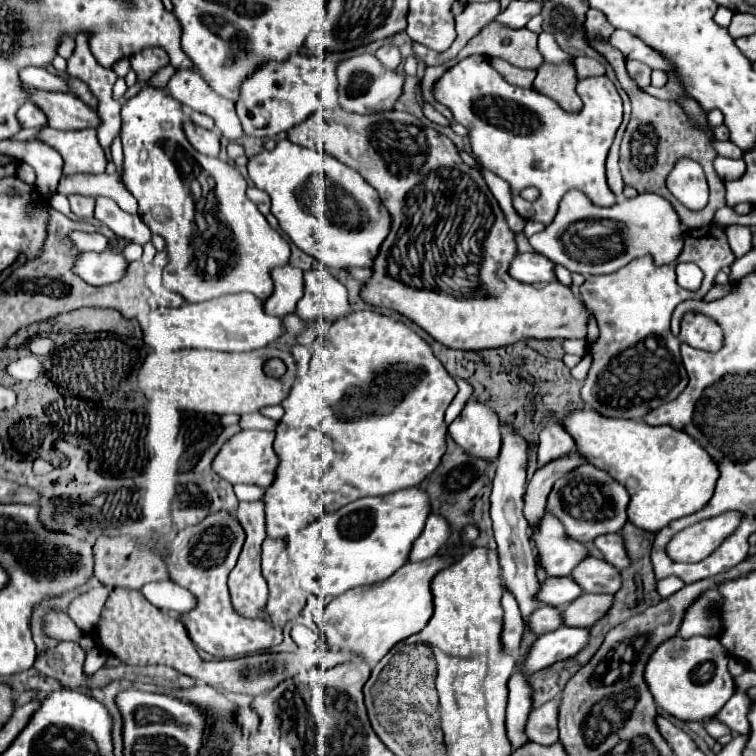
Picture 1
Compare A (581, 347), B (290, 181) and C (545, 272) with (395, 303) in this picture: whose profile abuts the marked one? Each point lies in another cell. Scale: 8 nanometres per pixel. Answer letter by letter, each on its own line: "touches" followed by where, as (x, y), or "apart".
A: touches (574, 339)
B: touches (363, 178)
C: touches (525, 282)

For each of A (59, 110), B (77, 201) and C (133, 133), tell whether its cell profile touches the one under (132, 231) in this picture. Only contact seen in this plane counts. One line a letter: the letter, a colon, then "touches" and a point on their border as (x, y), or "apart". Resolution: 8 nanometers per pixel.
A: apart
B: touches (94, 207)
C: touches (145, 223)

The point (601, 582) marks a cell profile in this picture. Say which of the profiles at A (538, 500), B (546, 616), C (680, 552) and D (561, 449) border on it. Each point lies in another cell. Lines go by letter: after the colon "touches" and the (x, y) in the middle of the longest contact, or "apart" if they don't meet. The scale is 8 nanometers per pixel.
A: apart
B: apart
C: apart
D: apart

